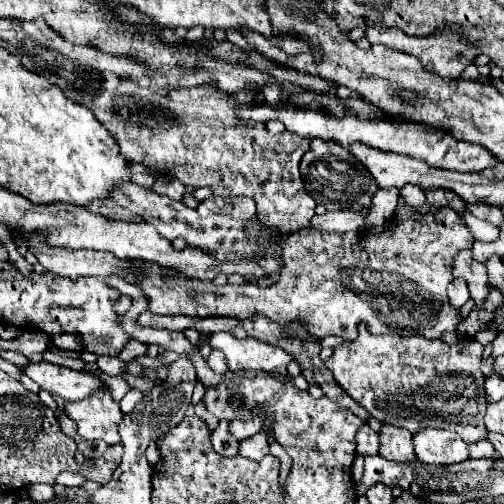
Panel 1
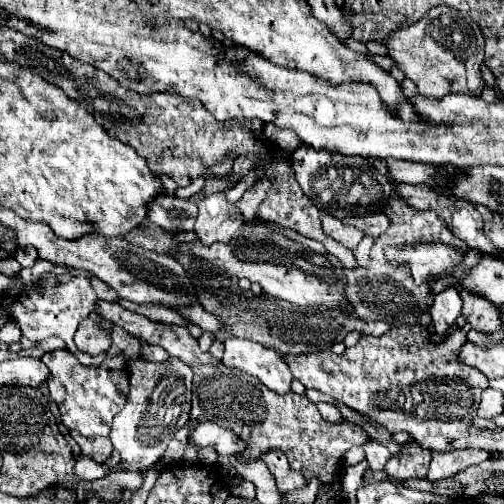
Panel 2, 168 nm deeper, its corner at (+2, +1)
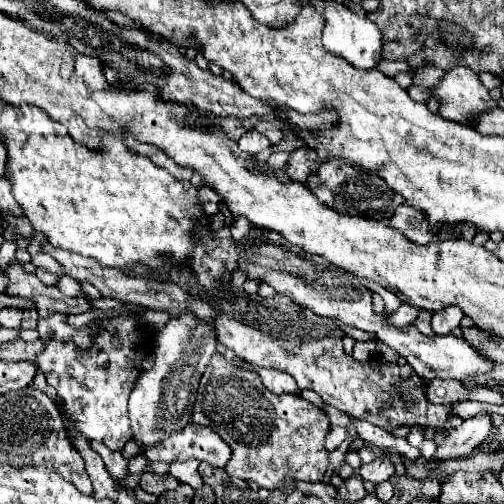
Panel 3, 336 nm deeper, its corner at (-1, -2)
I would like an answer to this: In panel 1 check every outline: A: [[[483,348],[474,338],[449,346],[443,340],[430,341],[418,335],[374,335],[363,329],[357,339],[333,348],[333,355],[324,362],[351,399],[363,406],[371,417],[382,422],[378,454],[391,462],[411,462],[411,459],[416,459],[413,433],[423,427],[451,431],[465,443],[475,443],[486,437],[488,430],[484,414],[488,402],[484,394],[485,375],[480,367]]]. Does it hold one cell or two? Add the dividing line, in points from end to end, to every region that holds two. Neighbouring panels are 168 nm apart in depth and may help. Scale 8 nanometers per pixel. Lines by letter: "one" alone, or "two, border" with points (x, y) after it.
A: two, border (383, 424), (399, 425), (412, 433)

